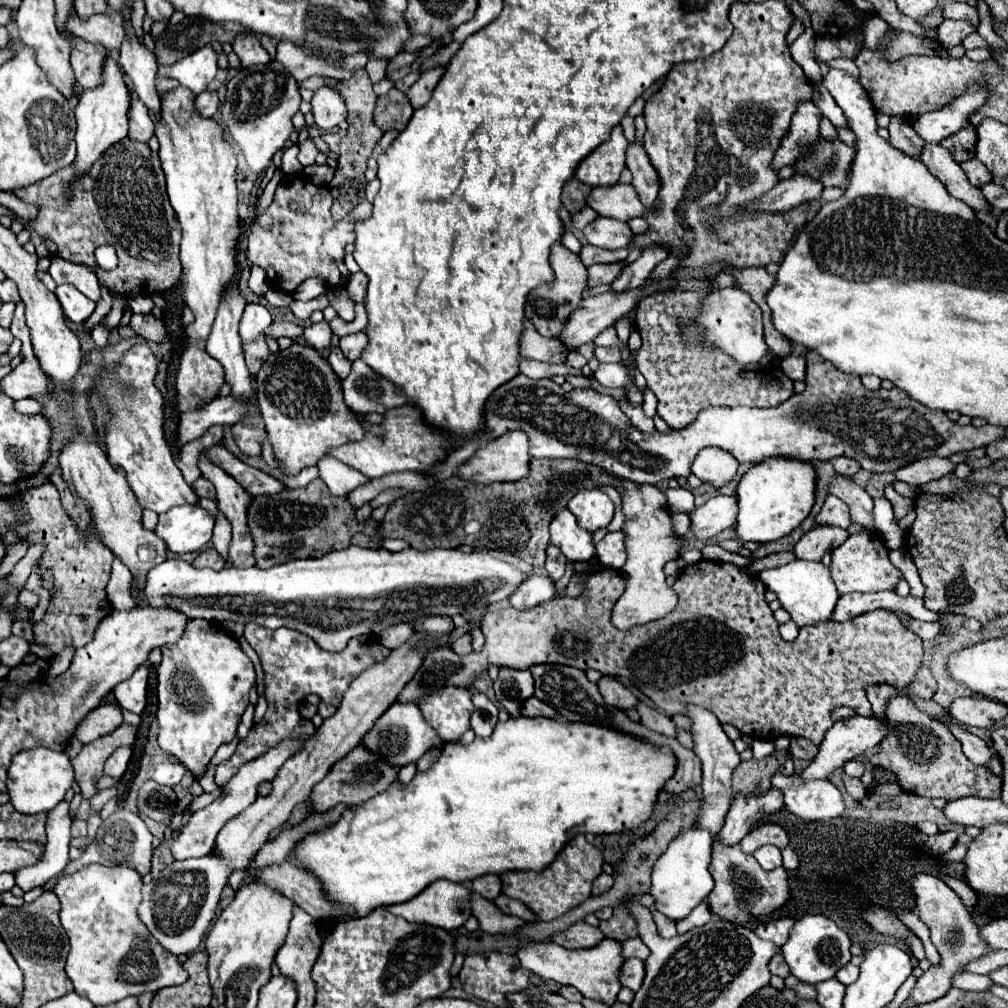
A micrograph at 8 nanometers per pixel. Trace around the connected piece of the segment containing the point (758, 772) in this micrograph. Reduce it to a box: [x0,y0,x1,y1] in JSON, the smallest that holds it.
[733,751,789,793]

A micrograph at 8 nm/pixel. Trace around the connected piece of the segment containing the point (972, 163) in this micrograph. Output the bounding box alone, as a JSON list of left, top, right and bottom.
[961,159,991,187]

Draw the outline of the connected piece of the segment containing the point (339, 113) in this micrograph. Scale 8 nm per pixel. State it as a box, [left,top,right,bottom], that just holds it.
[313,87,347,131]

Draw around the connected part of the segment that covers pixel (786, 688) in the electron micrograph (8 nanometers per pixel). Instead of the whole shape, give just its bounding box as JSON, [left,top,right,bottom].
[397,559,923,745]

